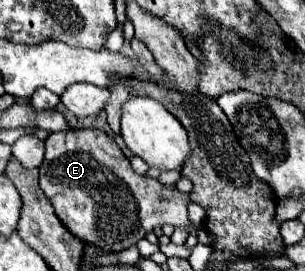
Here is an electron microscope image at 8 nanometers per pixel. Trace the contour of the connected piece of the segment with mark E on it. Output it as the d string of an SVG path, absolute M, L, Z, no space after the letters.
M69 130L49 134L45 140L45 160L39 166L39 186L51 200L55 214L71 234L107 252L119 252L157 226L187 226L187 204L191 194L183 194L175 184L161 184L157 178L141 176L113 138L101 130Z

